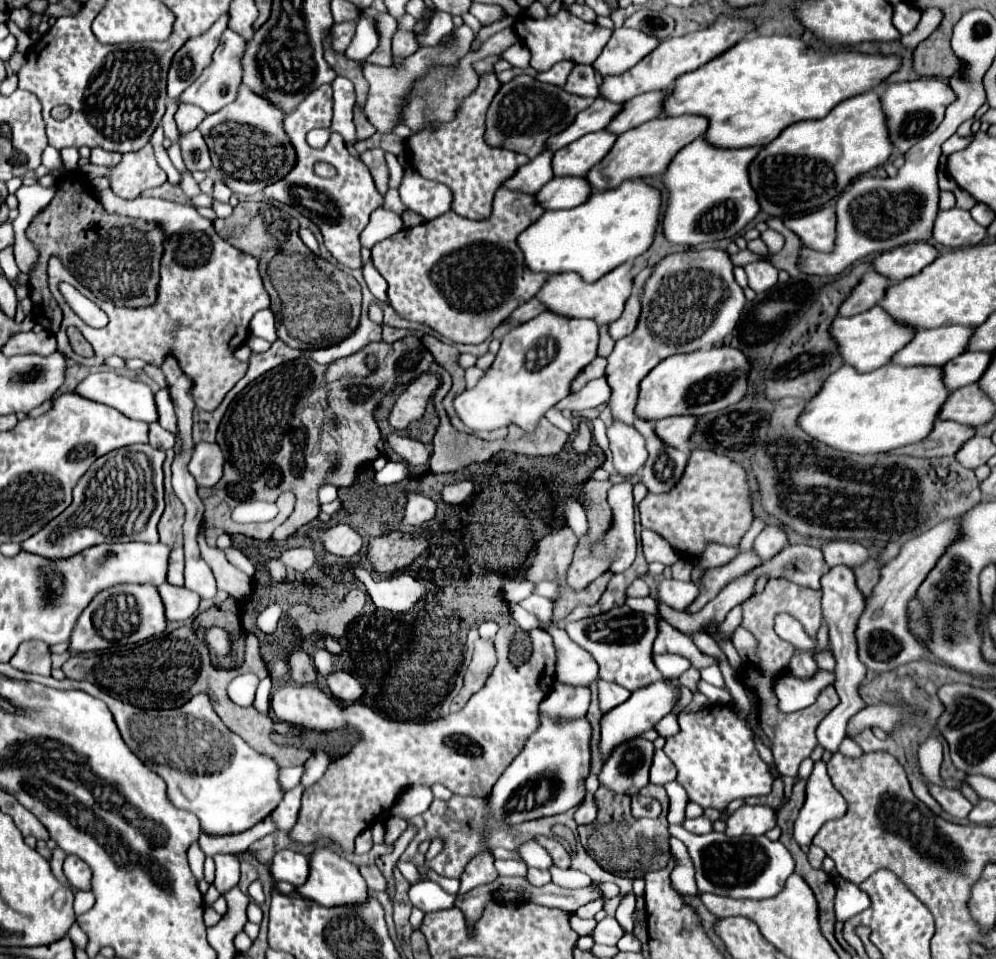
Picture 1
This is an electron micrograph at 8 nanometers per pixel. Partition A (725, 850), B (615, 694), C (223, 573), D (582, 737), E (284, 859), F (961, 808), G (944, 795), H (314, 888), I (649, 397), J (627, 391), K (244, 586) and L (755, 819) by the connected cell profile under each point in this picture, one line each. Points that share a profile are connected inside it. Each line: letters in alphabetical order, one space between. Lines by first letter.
A
B
C K
D
E
F G
H
I
J
L

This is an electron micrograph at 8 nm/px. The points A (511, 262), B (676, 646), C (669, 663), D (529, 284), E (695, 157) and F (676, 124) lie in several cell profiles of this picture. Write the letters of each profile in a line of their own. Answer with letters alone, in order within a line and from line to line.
A D
B
C
E
F

